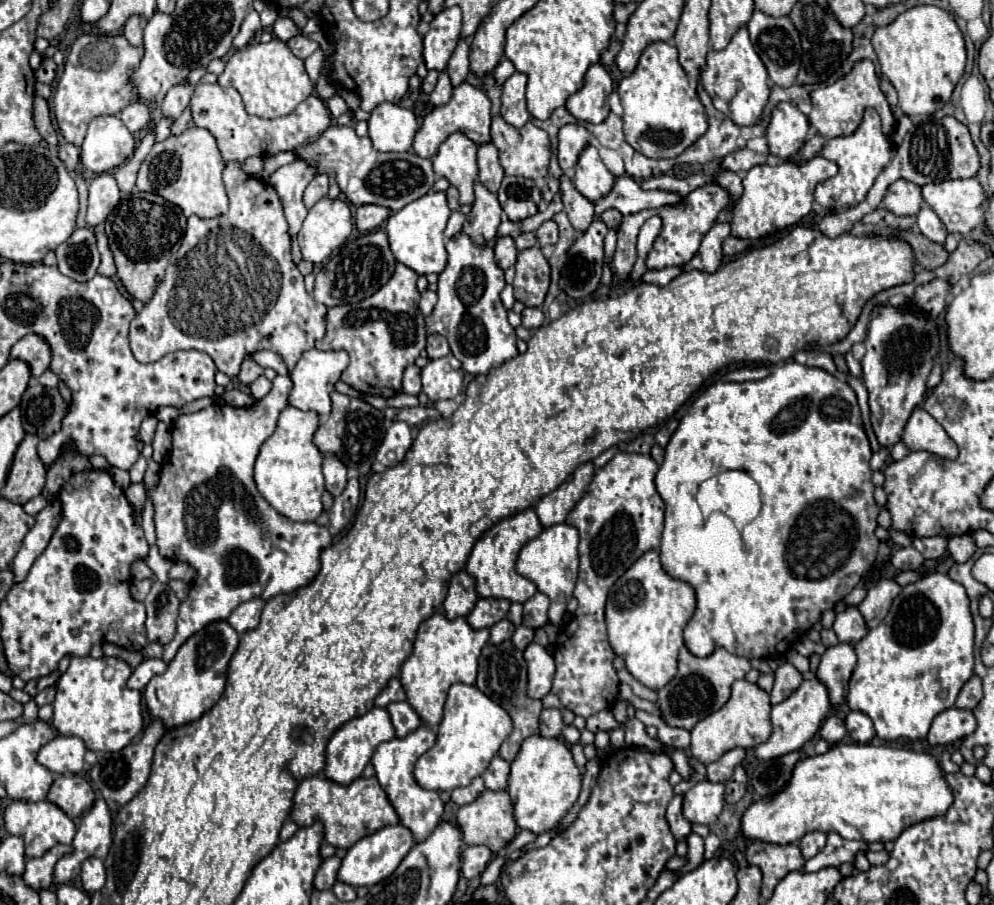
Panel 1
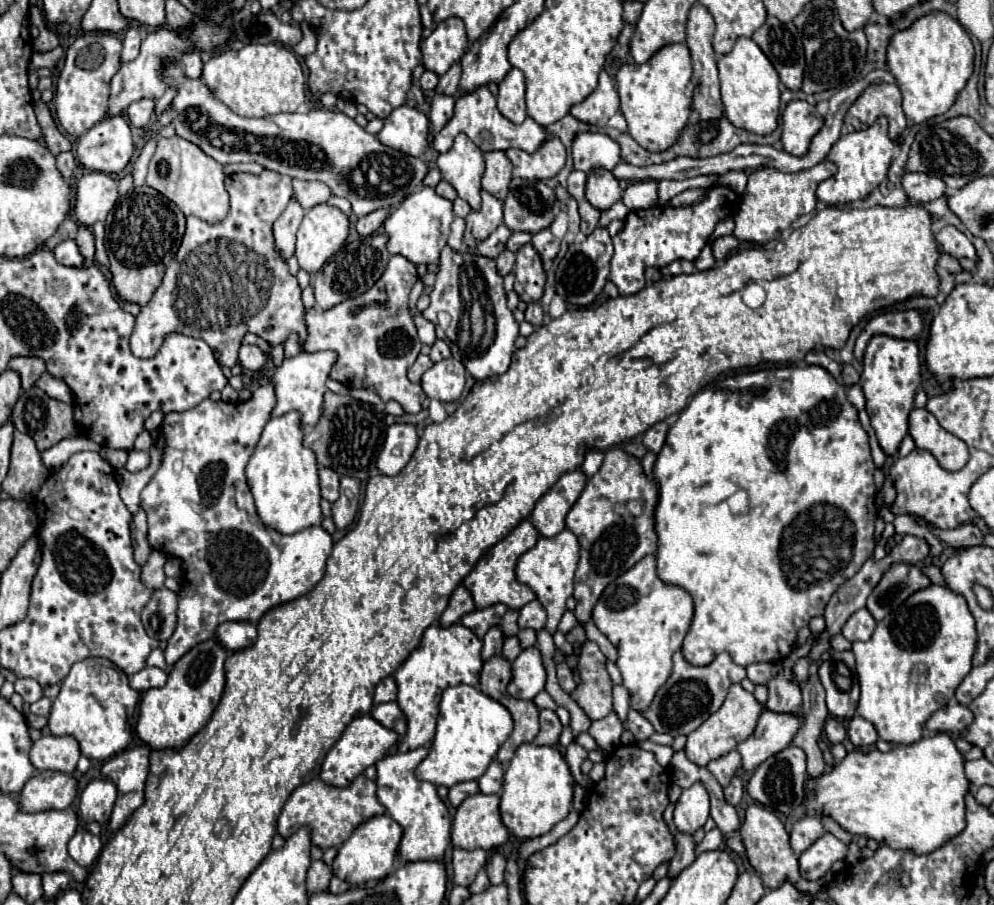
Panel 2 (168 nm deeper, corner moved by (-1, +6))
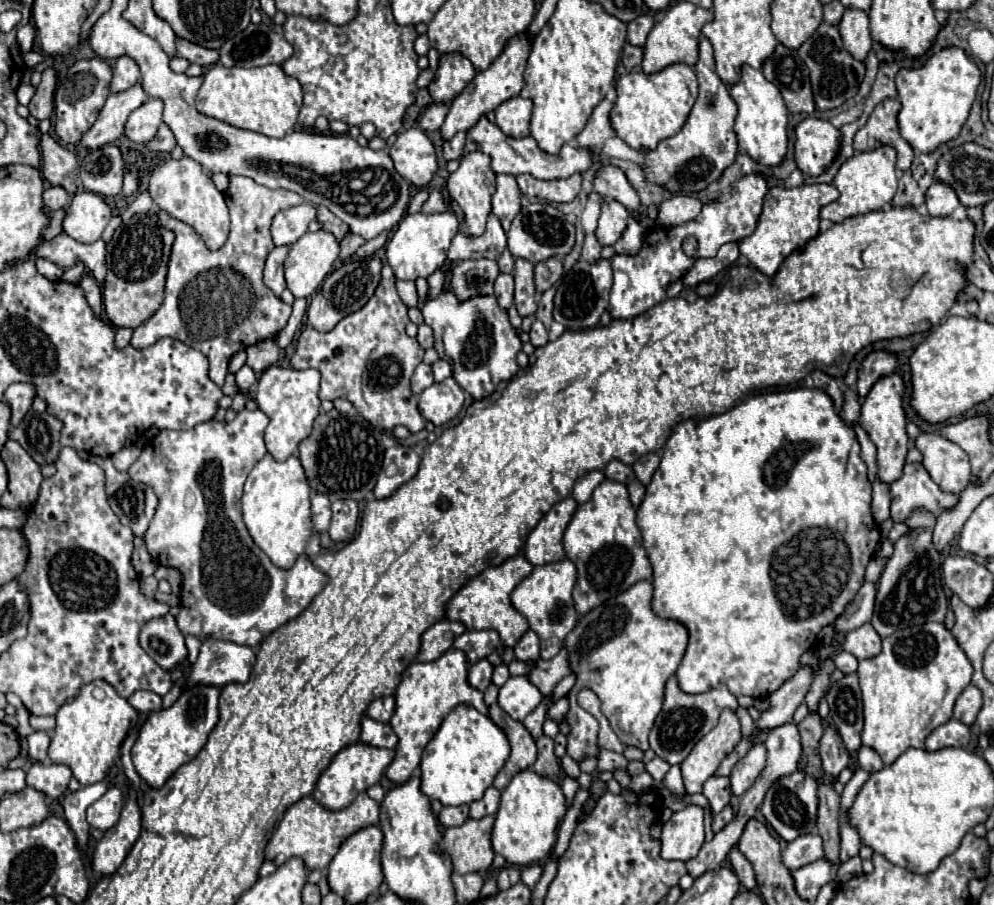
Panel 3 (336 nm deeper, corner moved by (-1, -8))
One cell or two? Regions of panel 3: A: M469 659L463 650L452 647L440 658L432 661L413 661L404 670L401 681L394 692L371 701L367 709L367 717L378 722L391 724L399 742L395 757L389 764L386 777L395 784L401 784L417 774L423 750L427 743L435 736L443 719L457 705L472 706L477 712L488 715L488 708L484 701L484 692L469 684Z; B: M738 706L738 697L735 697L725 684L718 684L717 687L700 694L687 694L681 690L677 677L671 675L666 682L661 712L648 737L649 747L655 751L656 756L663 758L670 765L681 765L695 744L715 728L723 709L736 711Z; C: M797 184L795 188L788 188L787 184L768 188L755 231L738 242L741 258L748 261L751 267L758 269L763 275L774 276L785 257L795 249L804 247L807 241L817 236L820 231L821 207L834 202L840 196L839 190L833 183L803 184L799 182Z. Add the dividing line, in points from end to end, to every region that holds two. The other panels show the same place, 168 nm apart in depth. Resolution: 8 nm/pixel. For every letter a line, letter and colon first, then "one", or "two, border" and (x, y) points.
A: two, border (392, 692), (394, 709), (389, 722)
B: one
C: one

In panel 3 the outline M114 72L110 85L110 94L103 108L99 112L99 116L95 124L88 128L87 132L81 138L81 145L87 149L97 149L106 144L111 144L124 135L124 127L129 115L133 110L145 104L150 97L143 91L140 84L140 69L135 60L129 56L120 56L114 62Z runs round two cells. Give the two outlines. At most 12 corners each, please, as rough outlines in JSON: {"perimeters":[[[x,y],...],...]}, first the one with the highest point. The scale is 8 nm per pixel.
{"perimeters":[[[129,56],[114,62],[110,93],[140,83],[140,69]],[[140,83],[109,94],[81,145],[97,149],[124,135],[133,110],[150,100]]]}

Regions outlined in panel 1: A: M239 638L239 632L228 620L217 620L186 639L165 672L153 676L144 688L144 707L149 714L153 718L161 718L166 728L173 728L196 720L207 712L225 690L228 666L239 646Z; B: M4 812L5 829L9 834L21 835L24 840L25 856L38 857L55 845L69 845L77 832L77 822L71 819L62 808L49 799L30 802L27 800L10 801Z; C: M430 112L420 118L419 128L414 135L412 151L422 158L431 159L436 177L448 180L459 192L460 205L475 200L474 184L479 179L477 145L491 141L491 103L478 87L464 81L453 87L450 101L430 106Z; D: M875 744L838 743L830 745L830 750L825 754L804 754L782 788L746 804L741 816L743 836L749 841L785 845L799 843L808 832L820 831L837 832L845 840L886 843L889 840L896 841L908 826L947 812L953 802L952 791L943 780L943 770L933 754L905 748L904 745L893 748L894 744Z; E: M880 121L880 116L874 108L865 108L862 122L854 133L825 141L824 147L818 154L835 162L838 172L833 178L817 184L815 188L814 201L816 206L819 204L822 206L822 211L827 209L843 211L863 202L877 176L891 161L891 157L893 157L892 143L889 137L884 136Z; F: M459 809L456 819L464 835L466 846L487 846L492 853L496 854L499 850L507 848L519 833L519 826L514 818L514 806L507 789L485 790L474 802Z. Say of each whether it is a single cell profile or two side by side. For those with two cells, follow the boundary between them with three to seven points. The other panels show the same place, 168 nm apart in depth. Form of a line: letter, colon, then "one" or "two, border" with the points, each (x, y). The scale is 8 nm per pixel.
A: one
B: one
C: two, border (476, 145), (463, 132), (454, 131), (438, 145), (431, 158)
D: one
E: one
F: one

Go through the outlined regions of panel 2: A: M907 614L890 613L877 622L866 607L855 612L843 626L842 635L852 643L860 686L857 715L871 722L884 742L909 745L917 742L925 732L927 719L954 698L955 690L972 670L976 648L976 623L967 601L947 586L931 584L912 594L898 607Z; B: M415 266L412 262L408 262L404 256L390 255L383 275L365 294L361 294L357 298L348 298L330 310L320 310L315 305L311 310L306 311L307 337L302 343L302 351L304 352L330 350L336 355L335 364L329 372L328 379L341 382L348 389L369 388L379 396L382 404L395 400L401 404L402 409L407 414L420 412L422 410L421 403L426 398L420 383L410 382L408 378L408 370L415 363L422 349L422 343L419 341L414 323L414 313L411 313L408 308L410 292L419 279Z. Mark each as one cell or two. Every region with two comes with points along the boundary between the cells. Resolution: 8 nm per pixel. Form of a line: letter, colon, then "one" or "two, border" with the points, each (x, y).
A: two, border (877, 622), (868, 639), (855, 640), (852, 643)
B: one

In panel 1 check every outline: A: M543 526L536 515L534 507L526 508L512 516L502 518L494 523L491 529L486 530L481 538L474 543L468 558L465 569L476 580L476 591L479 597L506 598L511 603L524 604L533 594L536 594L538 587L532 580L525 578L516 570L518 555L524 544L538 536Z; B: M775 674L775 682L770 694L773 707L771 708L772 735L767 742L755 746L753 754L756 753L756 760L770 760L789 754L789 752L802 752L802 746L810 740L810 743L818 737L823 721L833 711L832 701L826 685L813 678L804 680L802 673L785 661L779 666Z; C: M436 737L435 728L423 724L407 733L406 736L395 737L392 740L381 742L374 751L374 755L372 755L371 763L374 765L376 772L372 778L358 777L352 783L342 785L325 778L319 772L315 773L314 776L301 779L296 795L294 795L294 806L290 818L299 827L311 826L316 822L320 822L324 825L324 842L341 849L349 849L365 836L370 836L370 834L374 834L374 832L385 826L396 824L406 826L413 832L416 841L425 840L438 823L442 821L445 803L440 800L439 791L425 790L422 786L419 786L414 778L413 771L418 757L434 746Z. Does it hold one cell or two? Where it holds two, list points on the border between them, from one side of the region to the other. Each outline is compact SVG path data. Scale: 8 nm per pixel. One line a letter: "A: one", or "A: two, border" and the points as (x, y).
A: one
B: two, border (803, 679), (801, 684), (792, 693), (773, 705)
C: two, border (375, 774), (379, 785), (395, 809), (400, 823)

